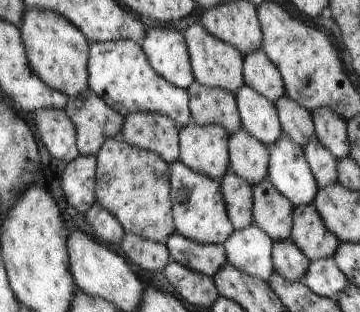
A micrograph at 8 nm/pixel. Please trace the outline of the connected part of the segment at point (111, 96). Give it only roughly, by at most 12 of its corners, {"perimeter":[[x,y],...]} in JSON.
{"perimeter":[[131,39],[91,43],[91,93],[123,118],[193,123],[186,91]]}

